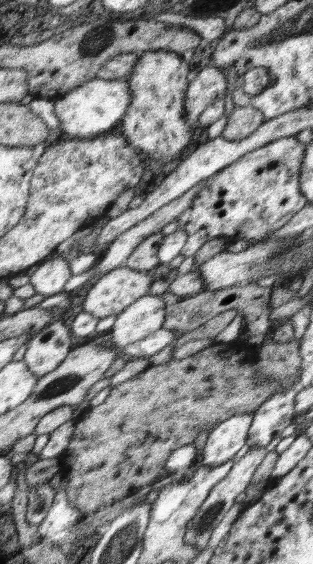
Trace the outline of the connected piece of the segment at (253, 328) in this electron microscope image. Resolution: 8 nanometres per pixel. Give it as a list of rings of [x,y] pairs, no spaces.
[[[255,283],[249,285],[231,285],[217,290],[205,290],[190,297],[180,297],[166,291],[162,294],[165,302],[165,318],[162,324],[163,329],[179,331],[193,331],[201,324],[205,324],[210,318],[215,318],[217,314],[235,308],[239,314],[243,314],[244,325],[243,336],[245,342],[255,350],[268,339],[274,325],[269,320],[271,308],[272,287],[263,287]]]

